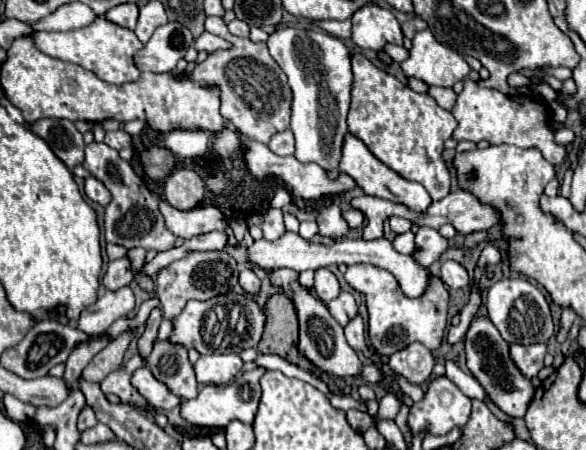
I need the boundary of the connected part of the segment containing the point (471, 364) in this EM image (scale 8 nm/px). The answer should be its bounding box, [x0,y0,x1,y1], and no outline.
[466,319,534,417]

